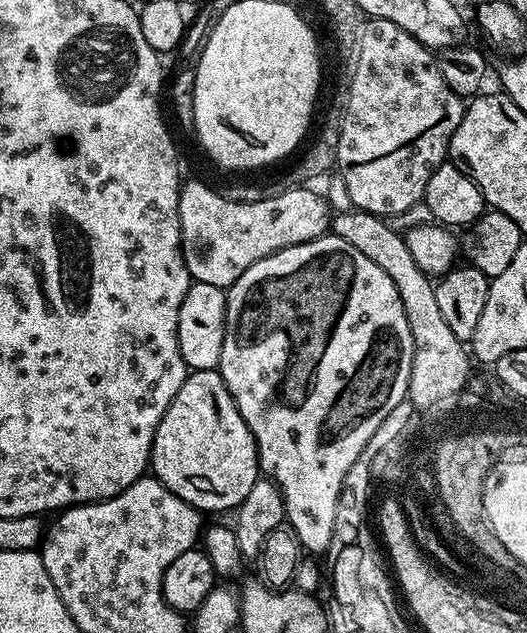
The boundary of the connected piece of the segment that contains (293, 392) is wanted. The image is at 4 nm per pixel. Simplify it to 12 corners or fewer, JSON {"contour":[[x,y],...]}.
{"contour":[[323,235],[226,293],[217,370],[323,554],[408,397],[396,283]]}

